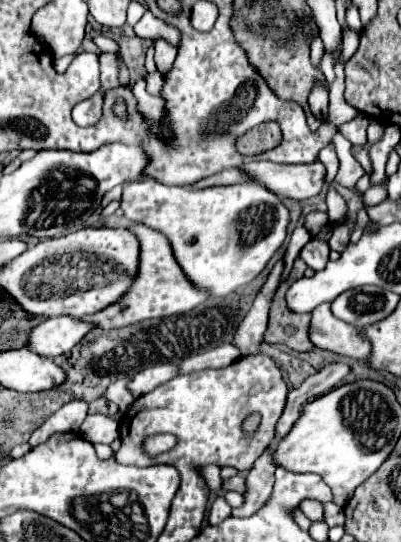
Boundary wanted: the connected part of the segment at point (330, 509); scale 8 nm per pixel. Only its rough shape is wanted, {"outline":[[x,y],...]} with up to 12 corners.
{"outline":[[323,504],[323,520],[329,526],[344,525],[343,508]]}

